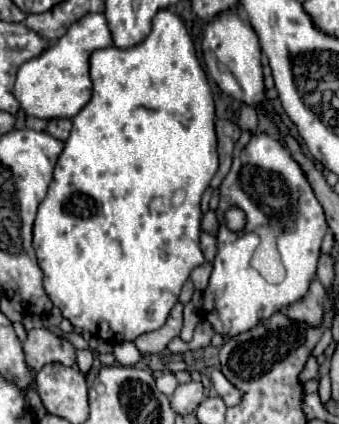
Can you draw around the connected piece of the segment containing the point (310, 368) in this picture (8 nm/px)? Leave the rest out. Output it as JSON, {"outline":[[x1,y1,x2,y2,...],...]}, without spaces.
{"outline":[[313,356,307,360,307,364,305,364,303,372,301,372,301,382,307,382,311,378,319,378,319,364,317,364,317,360]]}

